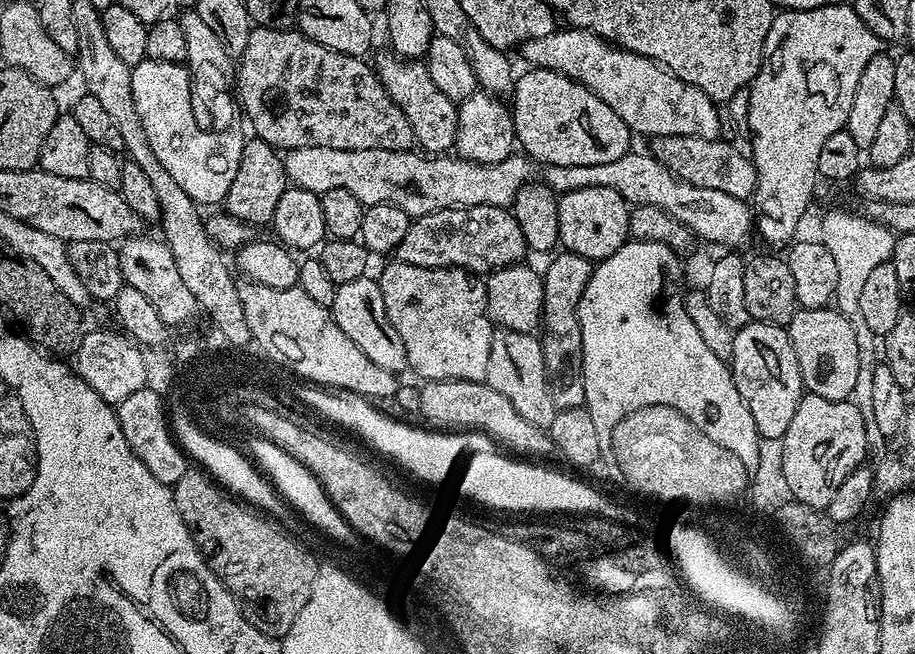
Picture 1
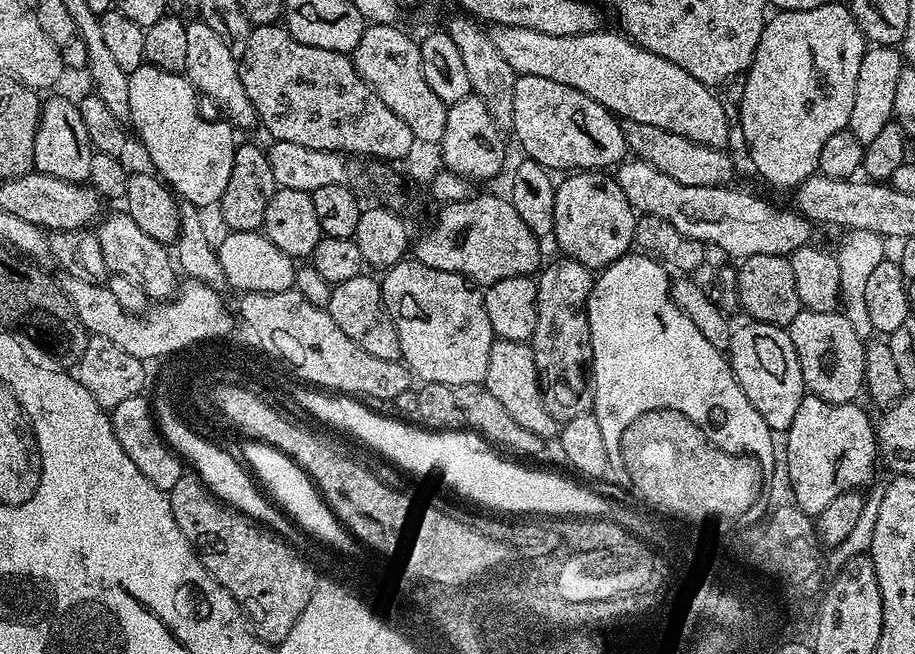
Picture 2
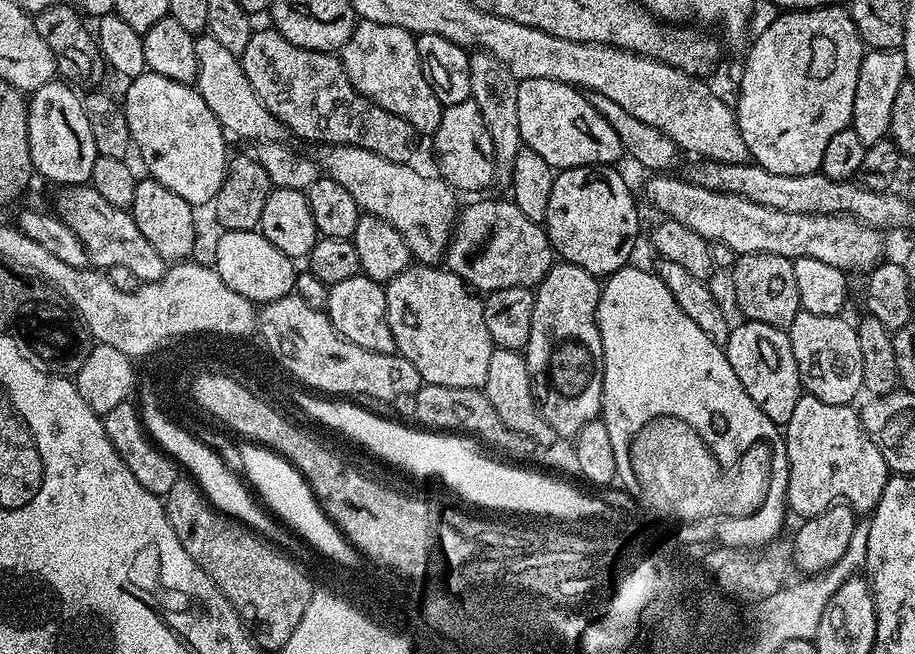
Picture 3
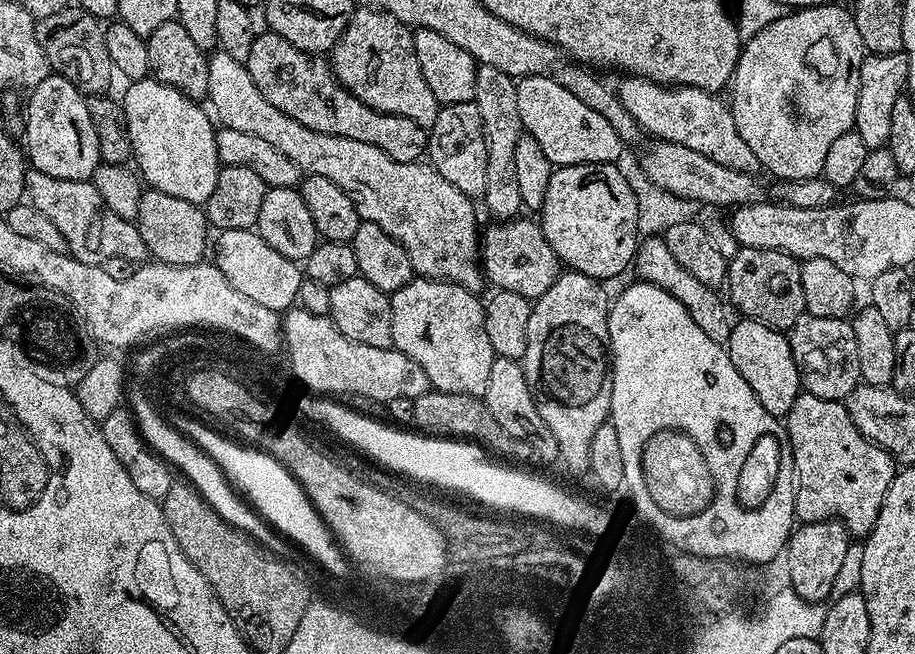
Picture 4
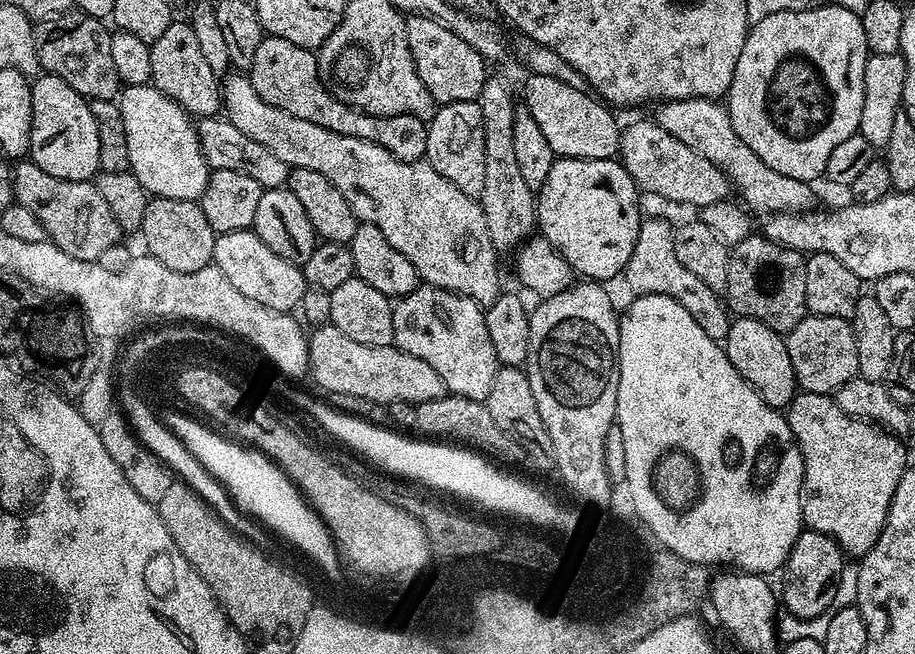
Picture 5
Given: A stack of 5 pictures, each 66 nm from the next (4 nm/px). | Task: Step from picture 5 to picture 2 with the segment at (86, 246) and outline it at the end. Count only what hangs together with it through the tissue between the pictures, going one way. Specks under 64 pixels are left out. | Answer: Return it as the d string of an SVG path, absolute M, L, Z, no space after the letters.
M127 214L105 215L98 224L102 258L106 258L109 273L131 278L146 290L149 301L163 302L172 299L178 291L178 268L174 256L162 242L150 238Z

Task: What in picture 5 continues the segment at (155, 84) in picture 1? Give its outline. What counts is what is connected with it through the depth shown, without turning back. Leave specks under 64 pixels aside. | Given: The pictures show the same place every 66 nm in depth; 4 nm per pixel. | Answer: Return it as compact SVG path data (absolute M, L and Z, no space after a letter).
M151 83L127 85L119 93L118 103L122 122L126 126L126 147L130 149L128 166L134 178L138 178L138 182L142 182L144 189L152 196L199 201L200 195L206 190L210 169L198 142L193 117L189 116L182 106L178 106L178 102L152 87Z

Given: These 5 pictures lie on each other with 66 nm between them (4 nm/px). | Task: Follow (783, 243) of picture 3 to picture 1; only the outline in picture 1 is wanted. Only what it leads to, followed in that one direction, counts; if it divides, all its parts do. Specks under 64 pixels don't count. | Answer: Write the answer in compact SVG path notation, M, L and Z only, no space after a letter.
M629 150L615 162L602 162L598 166L547 166L543 169L542 180L556 194L582 190L582 186L610 186L610 190L618 190L618 194L622 194L628 205L658 206L658 210L666 210L666 214L678 218L678 222L685 224L701 241L722 242L729 250L736 250L739 244L746 243L751 236L754 236L754 212L753 209L751 212L747 208L749 205L745 201L730 198L730 194L722 194L722 190L706 190L702 186L690 186L670 174L670 170L659 164L655 156L647 151L644 151L645 153L636 151Z

